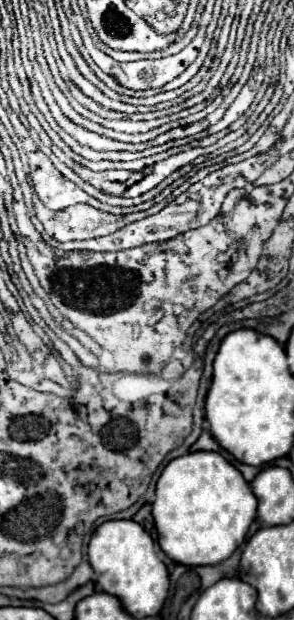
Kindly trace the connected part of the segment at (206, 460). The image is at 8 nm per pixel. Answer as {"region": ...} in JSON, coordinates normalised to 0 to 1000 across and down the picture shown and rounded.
{"region":[[[731,727],[636,731],[575,744],[534,776],[520,837],[541,879],[568,898],[616,911],[731,911],[765,905],[833,873],[867,824],[874,802],[847,779]]]}

